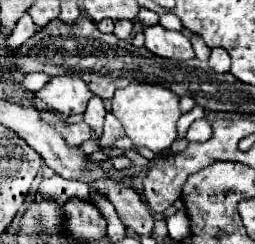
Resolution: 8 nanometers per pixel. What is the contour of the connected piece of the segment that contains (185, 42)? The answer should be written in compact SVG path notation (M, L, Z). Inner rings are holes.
M154 25L154 27L144 27L144 35L146 35L146 49L158 57L178 59L178 61L188 61L194 57L190 39L180 31L166 31L164 27Z

